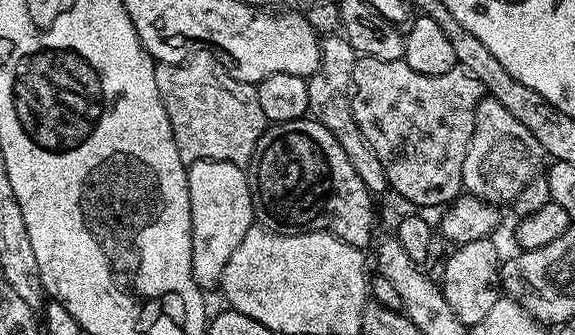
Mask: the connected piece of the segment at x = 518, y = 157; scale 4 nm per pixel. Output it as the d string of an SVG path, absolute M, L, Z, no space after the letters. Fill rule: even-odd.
M483 96L476 108L476 124L464 156L462 185L465 193L485 198L491 204L510 204L535 176L543 173L542 161L547 158L540 140L536 140L536 136L532 136L532 132L528 132L528 128L504 108L504 104Z

